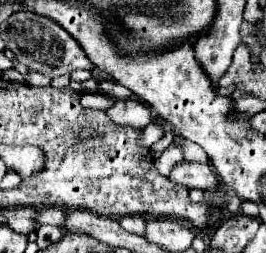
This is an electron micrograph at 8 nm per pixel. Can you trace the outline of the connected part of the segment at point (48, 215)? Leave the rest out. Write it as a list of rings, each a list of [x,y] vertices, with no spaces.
[[[40,208],[38,210],[38,222],[62,226],[66,222],[66,210],[62,210],[62,208]]]

